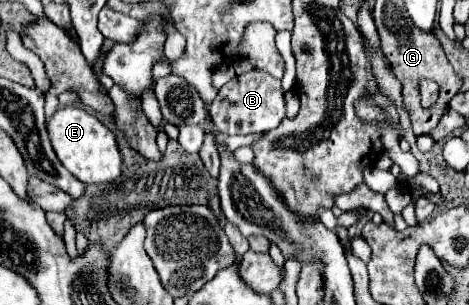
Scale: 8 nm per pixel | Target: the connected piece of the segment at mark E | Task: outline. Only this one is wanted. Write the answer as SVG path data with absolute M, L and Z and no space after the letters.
M66 105L58 107L46 127L60 163L82 183L110 183L122 175L122 153L116 135L98 117L86 113L82 107Z

